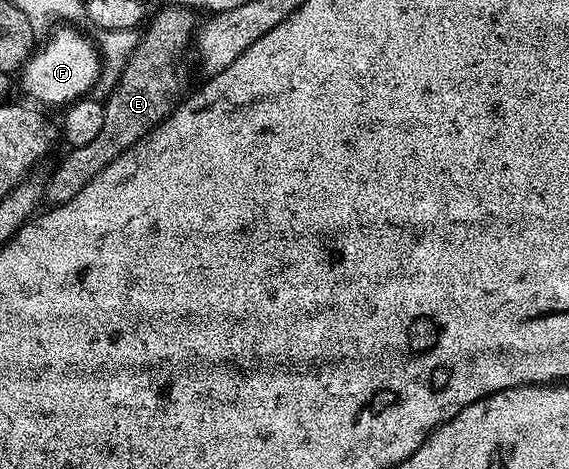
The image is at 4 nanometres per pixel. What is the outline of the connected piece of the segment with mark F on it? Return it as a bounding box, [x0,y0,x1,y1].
[22,28,101,104]

